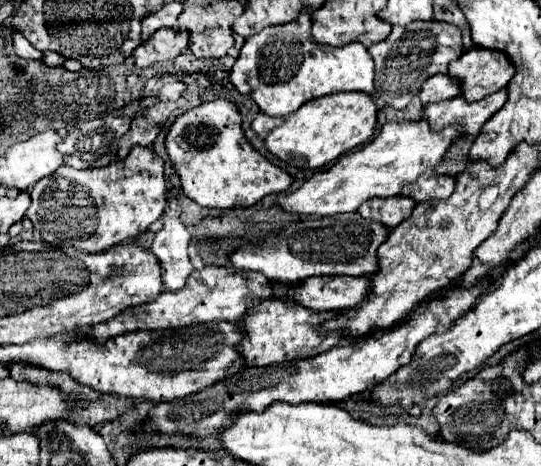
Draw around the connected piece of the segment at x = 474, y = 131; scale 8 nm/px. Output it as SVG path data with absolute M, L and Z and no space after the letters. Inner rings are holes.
M501 88L499 92L483 98L481 102L467 102L465 98L453 98L439 104L429 104L423 110L423 120L433 122L435 126L455 124L461 126L467 134L479 136L483 124L497 112L507 100L507 90Z

